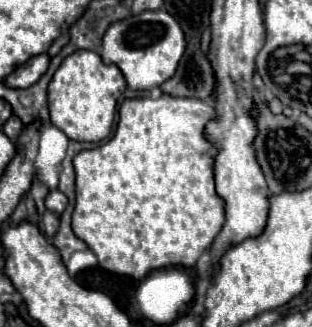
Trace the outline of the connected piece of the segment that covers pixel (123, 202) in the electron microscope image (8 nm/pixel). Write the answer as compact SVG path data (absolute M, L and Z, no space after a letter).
M162 95L158 99L150 99L150 97L126 99L120 105L118 115L120 115L120 121L118 121L116 133L114 133L114 137L110 141L106 141L100 147L94 147L94 149L80 151L74 157L76 205L74 205L74 213L72 213L72 231L98 257L98 265L102 269L118 273L118 275L126 275L126 277L132 277L132 279L144 279L154 269L162 269L162 267L192 267L200 259L200 255L210 247L212 239L220 233L220 229L224 225L224 203L216 195L214 177L212 177L212 161L214 161L214 155L218 153L218 149L212 143L208 143L204 139L204 135L202 135L204 125L214 117L214 107L206 105L200 99L174 99L170 95Z

